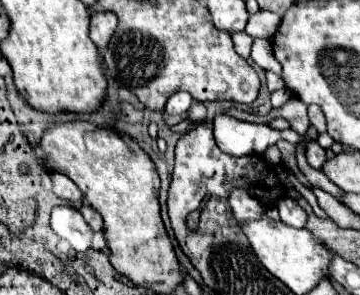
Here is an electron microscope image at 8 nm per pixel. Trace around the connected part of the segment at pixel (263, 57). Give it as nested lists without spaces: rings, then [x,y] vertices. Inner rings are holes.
[[[255,39],[253,47],[251,47],[251,59],[263,67],[265,71],[273,71],[277,75],[281,75],[281,65],[277,63],[277,59],[273,57],[273,49],[271,49],[271,41],[267,39]]]

